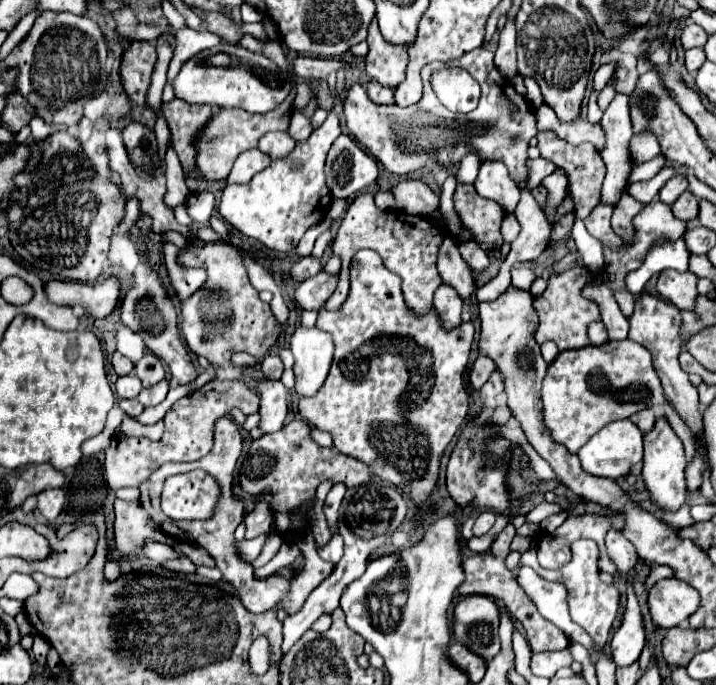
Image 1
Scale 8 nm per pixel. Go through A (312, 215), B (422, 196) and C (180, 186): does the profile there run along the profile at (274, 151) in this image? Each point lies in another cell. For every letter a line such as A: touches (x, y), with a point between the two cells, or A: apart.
A: touches (286, 156)
B: apart
C: apart

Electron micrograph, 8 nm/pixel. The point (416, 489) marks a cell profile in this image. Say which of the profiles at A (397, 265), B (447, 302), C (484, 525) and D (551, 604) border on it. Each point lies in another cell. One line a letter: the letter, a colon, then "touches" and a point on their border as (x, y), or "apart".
A: touches (400, 286)
B: touches (442, 325)
C: apart
D: apart

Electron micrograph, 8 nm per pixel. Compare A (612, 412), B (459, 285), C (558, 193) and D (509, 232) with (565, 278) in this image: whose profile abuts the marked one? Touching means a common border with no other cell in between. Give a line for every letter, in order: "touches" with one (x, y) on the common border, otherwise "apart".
A: touches (575, 348)
B: apart
C: apart
D: apart

